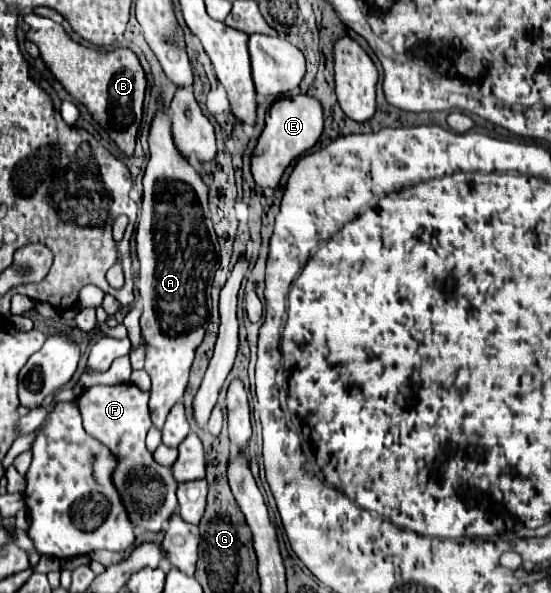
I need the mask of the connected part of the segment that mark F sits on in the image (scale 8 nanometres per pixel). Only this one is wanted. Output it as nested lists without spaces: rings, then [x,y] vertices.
[[[119,383],[111,387],[99,387],[97,391],[85,391],[77,397],[77,405],[83,415],[85,431],[107,445],[119,459],[113,473],[113,483],[121,493],[127,513],[133,525],[141,525],[149,531],[161,531],[163,523],[177,511],[175,479],[171,471],[155,463],[153,455],[145,449],[145,435],[151,427],[149,419],[149,393],[141,391],[133,383]]]

